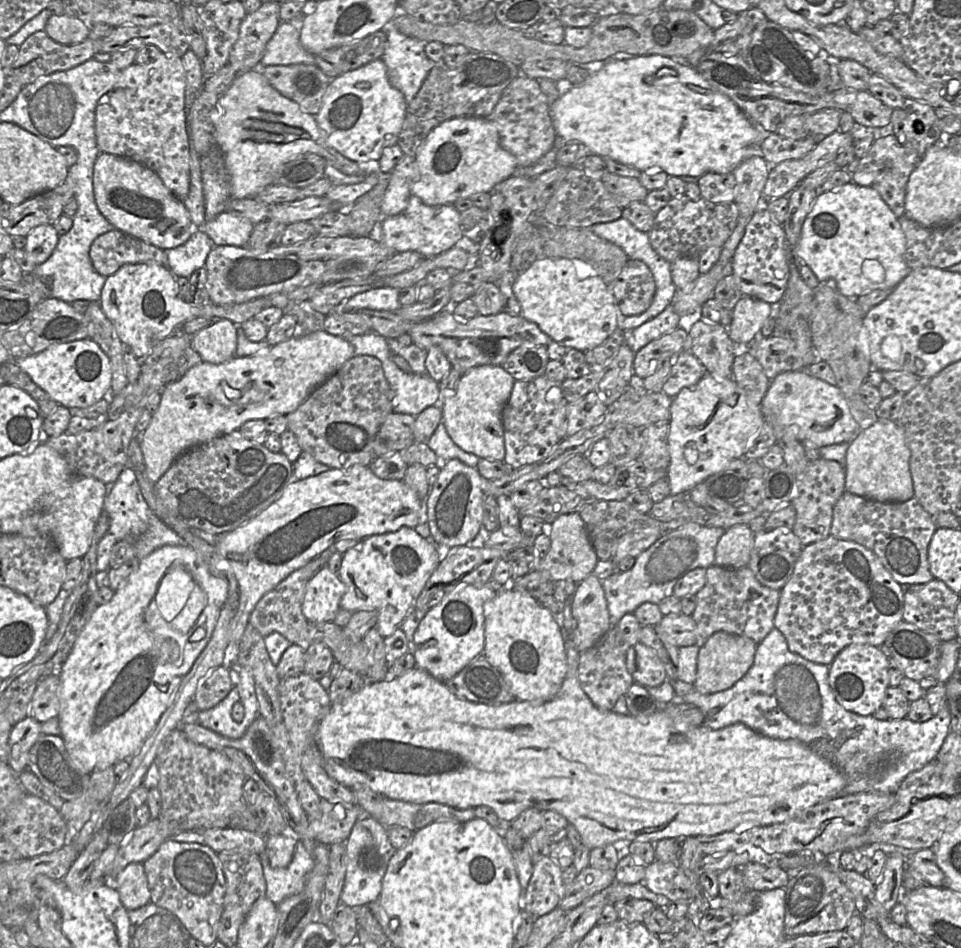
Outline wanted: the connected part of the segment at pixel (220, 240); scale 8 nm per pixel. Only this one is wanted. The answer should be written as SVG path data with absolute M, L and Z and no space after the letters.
M223 211L201 229L214 245L247 246L254 224L247 218Z

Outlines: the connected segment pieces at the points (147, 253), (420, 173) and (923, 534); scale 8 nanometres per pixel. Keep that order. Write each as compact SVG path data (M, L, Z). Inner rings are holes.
M117 229L95 238L89 256L94 269L105 277L114 274L125 264L154 262L168 267L163 249Z
M459 117L440 123L428 134L416 161L417 180L412 194L427 205L451 204L473 194L490 193L518 166L515 156L500 145L495 123L482 117Z
M844 492L833 509L831 535L859 543L873 551L898 584L912 586L935 579L929 570L928 546L936 529L933 517L922 508L915 497L905 502L879 502Z

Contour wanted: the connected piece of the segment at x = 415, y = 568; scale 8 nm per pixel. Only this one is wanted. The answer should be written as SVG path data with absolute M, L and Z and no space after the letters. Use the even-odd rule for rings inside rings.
M401 527L395 532L371 535L343 554L338 576L345 584L346 592L341 598L340 609L353 613L377 611L378 620L374 627L383 638L389 637L400 627L412 603L418 598L440 561L436 543L421 537L415 528Z

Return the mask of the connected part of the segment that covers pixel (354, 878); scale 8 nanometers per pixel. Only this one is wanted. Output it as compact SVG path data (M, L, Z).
M374 817L361 819L353 826L346 841L347 869L340 897L347 906L358 907L379 899L383 877L397 850L389 840L388 830Z

